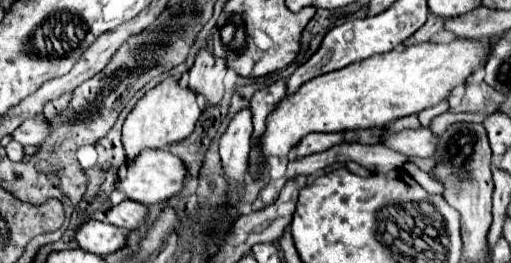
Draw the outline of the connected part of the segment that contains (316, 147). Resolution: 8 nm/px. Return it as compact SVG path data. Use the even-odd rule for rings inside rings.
M335 132L335 134L307 134L299 146L297 146L297 156L309 156L309 154L317 154L317 152L325 152L337 144L343 144L345 136L343 132Z

